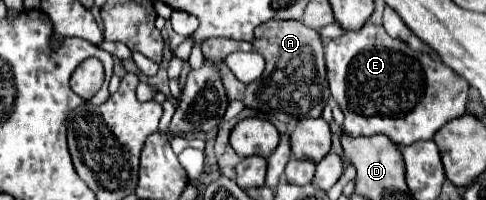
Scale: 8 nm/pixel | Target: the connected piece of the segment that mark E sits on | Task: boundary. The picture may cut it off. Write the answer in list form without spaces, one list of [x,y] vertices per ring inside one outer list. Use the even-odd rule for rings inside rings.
[[[366,23],[360,31],[348,31],[326,45],[326,67],[330,93],[344,113],[344,133],[348,135],[388,135],[398,145],[412,145],[420,139],[432,139],[450,119],[466,111],[470,85],[460,75],[452,73],[446,65],[428,53],[412,51],[404,41],[392,39],[382,25]]]

